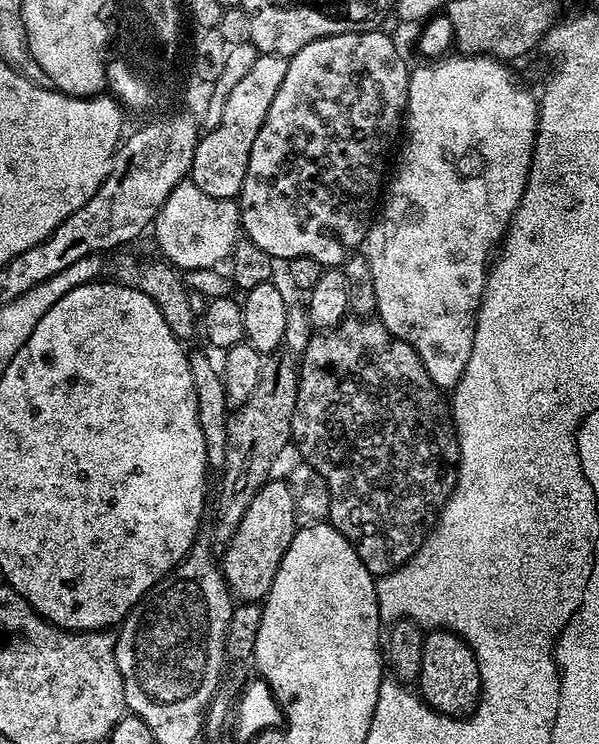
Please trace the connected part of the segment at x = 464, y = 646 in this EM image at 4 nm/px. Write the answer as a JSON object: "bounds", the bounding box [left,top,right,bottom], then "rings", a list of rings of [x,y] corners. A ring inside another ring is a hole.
{"bounds":[418,630,480,718],"rings":[[[432,630],[424,637],[422,670],[418,687],[433,713],[444,718],[467,718],[480,702],[480,671],[472,648],[460,636],[443,630]]]}

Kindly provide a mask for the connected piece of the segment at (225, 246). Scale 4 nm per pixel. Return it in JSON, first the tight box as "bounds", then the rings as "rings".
{"bounds":[154,179,241,270],"rings":[[[191,179],[180,181],[160,207],[160,213],[154,221],[154,233],[165,261],[171,262],[177,269],[191,270],[216,268],[232,255],[232,248],[241,239],[240,206],[236,200],[210,198],[203,190],[193,184]]]}

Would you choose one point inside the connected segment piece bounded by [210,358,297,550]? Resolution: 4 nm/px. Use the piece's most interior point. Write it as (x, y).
(258, 431)

